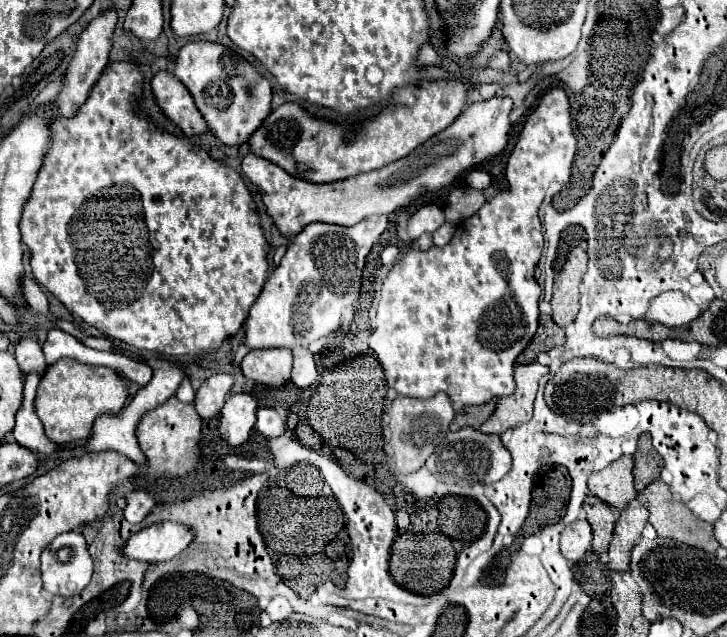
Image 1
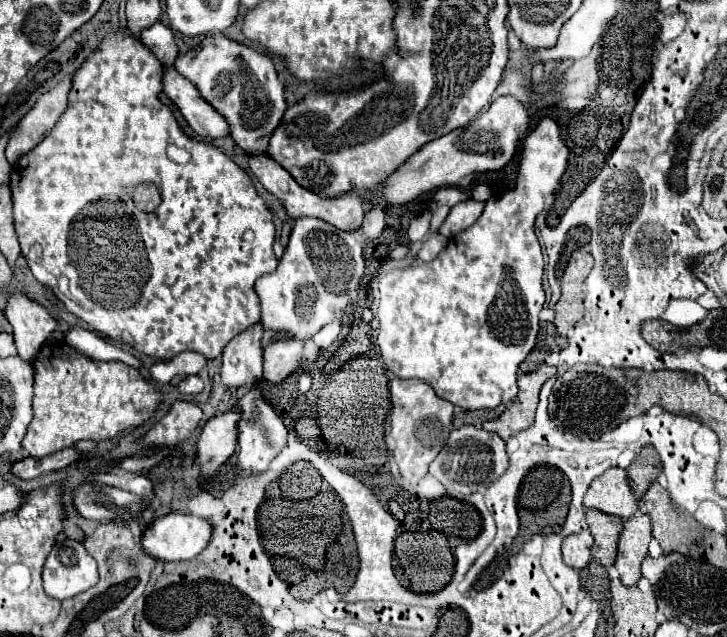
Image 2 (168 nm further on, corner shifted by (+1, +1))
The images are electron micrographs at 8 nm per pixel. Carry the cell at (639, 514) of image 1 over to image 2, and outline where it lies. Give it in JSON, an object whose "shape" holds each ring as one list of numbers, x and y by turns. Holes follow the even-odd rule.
{"shape":[[639,510,625,520,619,536,619,554,615,558,615,568,619,570,621,582,625,586,637,584,641,578,641,562,647,556,647,544,651,540,649,530,639,530]]}

